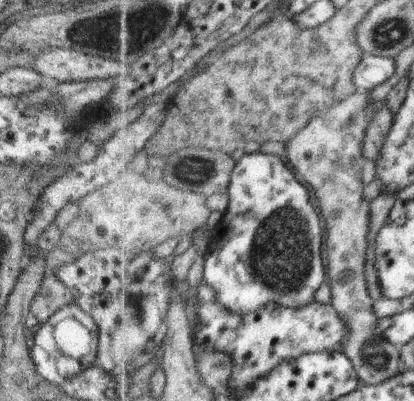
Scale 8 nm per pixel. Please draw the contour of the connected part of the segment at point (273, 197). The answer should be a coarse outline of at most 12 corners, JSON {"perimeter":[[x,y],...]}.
{"perimeter":[[286,157],[233,172],[204,276],[230,312],[302,308],[328,272]]}

